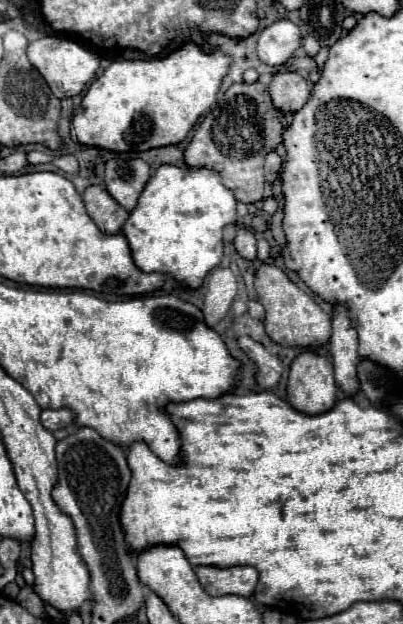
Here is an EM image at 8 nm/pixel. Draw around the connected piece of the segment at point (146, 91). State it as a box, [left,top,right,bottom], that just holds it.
[70,44,230,152]

